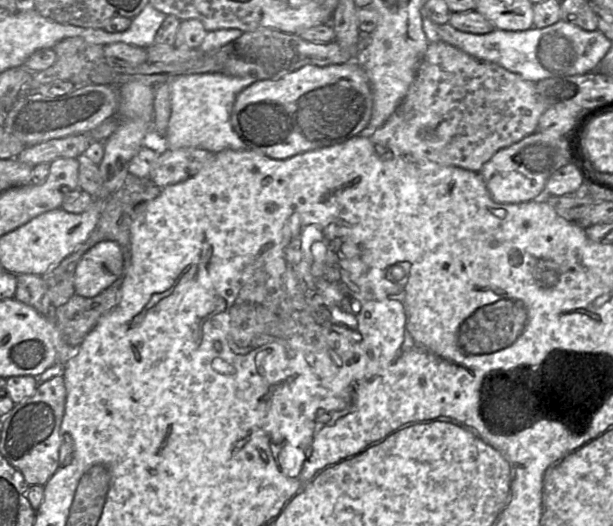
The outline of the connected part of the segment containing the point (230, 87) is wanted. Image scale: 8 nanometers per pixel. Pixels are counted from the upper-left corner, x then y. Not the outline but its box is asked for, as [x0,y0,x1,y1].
[159,73,257,153]

